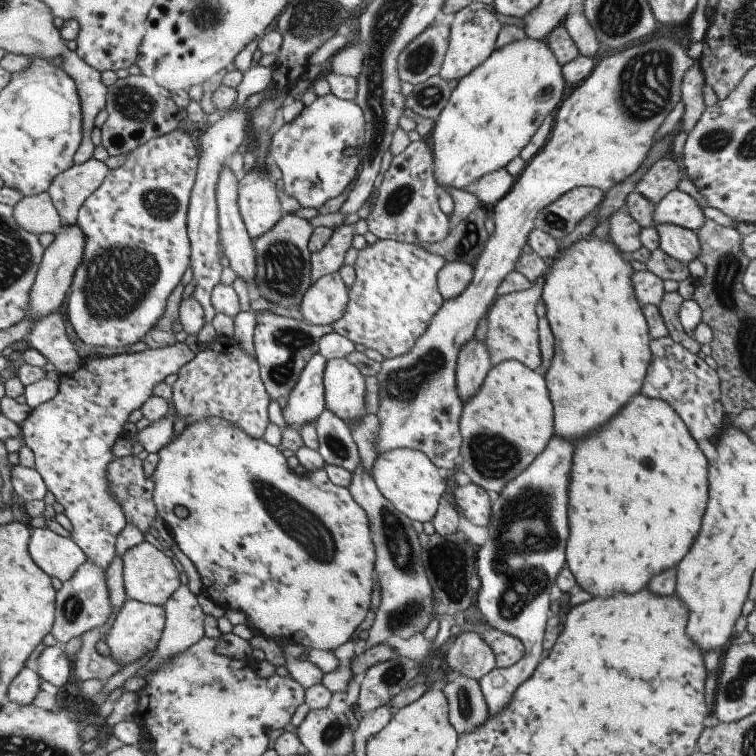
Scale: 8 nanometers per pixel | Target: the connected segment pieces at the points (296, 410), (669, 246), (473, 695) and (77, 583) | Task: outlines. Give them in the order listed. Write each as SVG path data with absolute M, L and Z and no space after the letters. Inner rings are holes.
M319 352L306 363L296 386L287 396L286 406L281 408L288 426L300 430L305 424L314 423L326 409L323 374L327 363Z
M668 223L656 224L660 240L659 248L668 256L685 265L701 253L701 244L695 230Z
M460 675L443 688L449 704L449 721L458 736L471 733L489 717L488 707L477 680Z
M86 561L72 575L72 578L62 583L62 588L55 592L55 619L51 630L52 636L64 644L74 637L82 636L88 629L102 629L111 613L109 592L106 586L105 572L96 568L95 564Z

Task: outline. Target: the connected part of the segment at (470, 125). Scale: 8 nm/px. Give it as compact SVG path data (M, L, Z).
M526 37L495 49L483 63L459 80L427 139L433 154L433 175L438 186L463 190L484 175L505 168L528 144L544 118L558 108L564 88L566 84L561 64L545 39Z

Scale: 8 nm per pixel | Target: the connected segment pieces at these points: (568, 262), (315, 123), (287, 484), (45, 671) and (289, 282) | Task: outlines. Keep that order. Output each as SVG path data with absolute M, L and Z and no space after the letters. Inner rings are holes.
M592 232L559 250L544 277L541 298L546 306L545 318L554 336L554 358L546 372L546 384L554 404L556 432L564 438L578 440L592 428L600 428L610 416L614 416L636 392L640 392L642 380L651 363L649 326L634 296L633 272L630 257L623 255L610 240Z
M332 93L329 95L317 97L316 100L312 102L312 104L304 107L298 117L296 117L291 122L284 123L284 125L271 136L269 150L272 158L274 158L276 166L278 166L282 172L281 181L284 183L285 191L290 196L293 196L302 207L317 209L320 208L320 206L322 206L322 204L324 204L328 199L340 196L340 194L342 194L342 192L344 192L344 190L346 190L346 188L352 184L352 181L356 180L357 175L359 174L359 169L361 166L360 148L363 145L363 141L365 140L365 126L366 121L362 109L354 101L347 101L346 99L338 98Z
M220 418L200 419L198 422L186 425L181 434L173 436L171 441L156 454L159 456L159 461L152 478L153 501L157 514L163 518L178 548L190 558L196 567L203 582L202 592L204 594L225 609L244 611L251 628L260 632L261 635L280 640L284 644L300 645L306 650L333 651L352 638L352 634L358 630L358 626L366 620L366 614L372 604L372 586L374 586L372 574L374 574L376 555L366 511L352 498L346 487L336 486L328 478L327 472L323 468L307 474L296 475L288 468L287 458L277 447L272 446L263 438L251 437L242 428ZM176 506L187 508L188 517L176 516L174 514Z
M54 645L46 647L37 658L38 671L42 681L54 684L56 688L64 686L68 680L73 679L73 659L68 658L62 648Z
M294 213L283 214L280 220L253 241L256 255L256 296L262 296L278 306L299 306L302 297L314 282L311 279L309 240L314 227Z

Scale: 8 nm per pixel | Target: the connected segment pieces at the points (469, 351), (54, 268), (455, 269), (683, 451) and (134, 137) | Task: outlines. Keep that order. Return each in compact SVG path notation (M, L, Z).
M472 338L460 349L455 383L457 395L463 404L477 393L492 367L485 342L477 342Z
M77 223L71 225L61 225L60 230L55 234L54 241L45 248L37 277L31 288L31 298L29 299L29 311L26 317L34 319L35 322L51 312L58 311L68 288L71 287L74 273L80 266L85 249L85 234Z
M452 261L438 271L437 287L445 300L461 295L470 284L473 265L465 261Z
M642 394L634 396L608 424L604 424L604 428L600 428L600 432L594 432L592 436L578 440L576 448L574 448L572 478L570 478L569 537L565 552L565 565L574 575L577 584L586 592L590 592L592 596L610 596L614 592L634 594L648 584L650 576L654 576L670 566L676 566L678 560L690 550L690 546L694 544L694 540L700 532L702 514L704 514L706 502L708 502L708 464L709 461L704 452L698 447L698 443L678 413L665 400L652 400Z
M130 75L107 87L105 109L108 118L100 128L101 144L109 156L128 154L153 138L175 131L182 118L170 91L144 75Z

